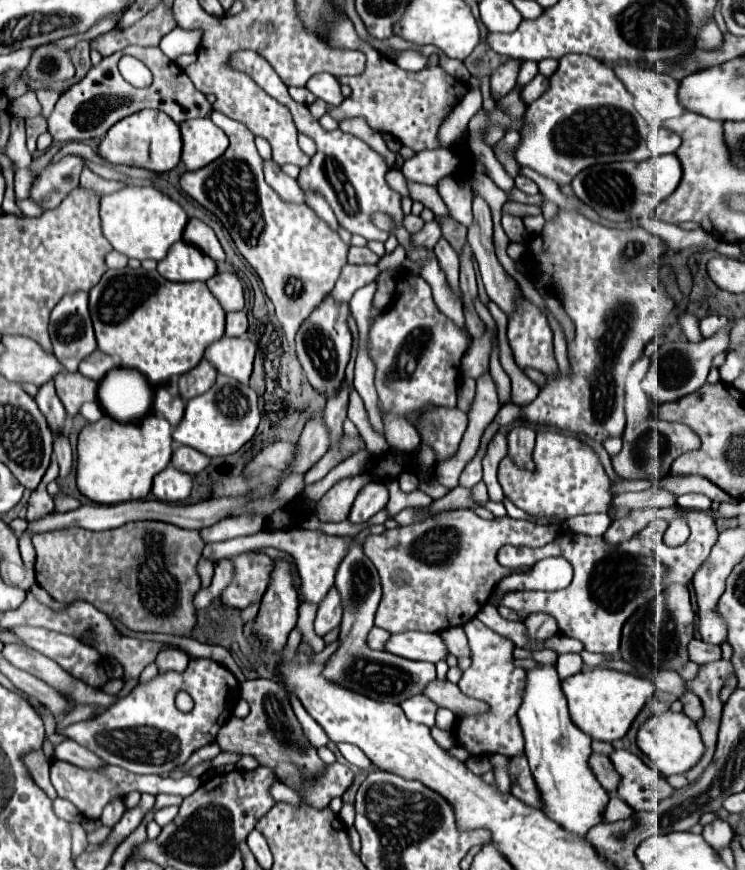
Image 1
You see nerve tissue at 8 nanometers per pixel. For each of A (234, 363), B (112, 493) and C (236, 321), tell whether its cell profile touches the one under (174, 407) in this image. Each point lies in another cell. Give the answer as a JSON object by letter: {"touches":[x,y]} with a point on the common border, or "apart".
{"A":"apart","B":{"touches":[164,417]},"C":"apart"}

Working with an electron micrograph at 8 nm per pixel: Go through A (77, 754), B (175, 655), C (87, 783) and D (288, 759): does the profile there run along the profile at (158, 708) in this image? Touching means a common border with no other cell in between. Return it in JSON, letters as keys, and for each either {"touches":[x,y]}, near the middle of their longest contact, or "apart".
{"A":{"touches":[88,749]},"B":{"touches":[176,670]},"C":{"touches":[137,773]},"D":{"touches":[222,726]}}

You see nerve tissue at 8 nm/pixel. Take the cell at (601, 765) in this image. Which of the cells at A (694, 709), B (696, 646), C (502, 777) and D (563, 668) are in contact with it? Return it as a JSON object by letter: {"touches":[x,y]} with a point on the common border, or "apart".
{"A":"apart","B":"apart","C":"apart","D":"apart"}

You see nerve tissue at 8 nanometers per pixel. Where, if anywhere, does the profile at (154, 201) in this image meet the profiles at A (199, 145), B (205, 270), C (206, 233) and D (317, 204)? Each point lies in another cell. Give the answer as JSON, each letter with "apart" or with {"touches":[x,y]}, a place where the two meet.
{"A":"apart","B":{"touches":[167,250]},"C":{"touches":[183,228]},"D":"apart"}

